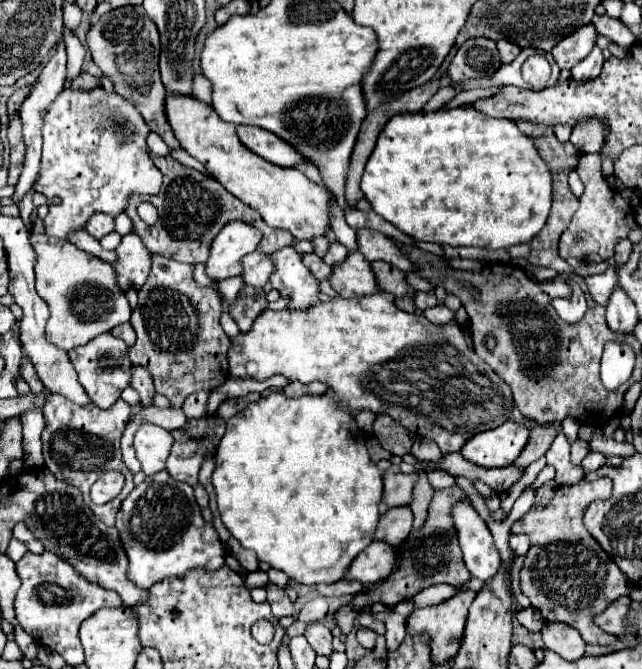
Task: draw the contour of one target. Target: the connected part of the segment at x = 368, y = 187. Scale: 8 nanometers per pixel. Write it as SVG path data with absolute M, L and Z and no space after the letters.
M466 106L466 108L448 110L448 112L428 112L428 114L416 112L416 114L394 116L386 124L382 134L378 136L376 148L374 148L372 156L368 158L368 164L366 164L364 176L362 176L362 192L368 198L368 202L372 204L376 214L380 214L384 220L388 220L398 230L402 230L404 234L408 234L416 240L450 244L450 246L476 246L476 248L486 248L486 250L498 250L498 248L508 250L516 244L530 242L546 224L546 218L548 218L550 206L552 206L552 174L550 174L550 168L546 166L546 160L538 154L534 140L526 138L518 130L516 122L510 122L506 118L490 118L490 116L474 110L472 106Z

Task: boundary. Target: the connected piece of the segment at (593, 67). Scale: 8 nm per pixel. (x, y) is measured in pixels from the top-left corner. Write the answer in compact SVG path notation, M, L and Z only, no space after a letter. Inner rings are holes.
M594 46L592 52L588 54L588 58L582 60L582 62L578 62L578 64L570 70L570 72L572 72L570 78L574 78L574 80L592 80L592 78L596 78L596 76L600 74L602 64L604 64L602 50L600 50L598 46Z

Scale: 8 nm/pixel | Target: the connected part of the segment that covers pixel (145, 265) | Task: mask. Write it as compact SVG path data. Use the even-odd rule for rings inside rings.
M136 234L122 236L120 246L116 248L116 260L110 262L118 274L118 286L124 292L138 290L150 272L150 252L144 248L142 240Z

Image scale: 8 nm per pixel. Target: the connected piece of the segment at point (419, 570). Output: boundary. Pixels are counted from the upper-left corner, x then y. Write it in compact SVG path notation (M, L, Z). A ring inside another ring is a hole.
M458 486L446 488L446 490L434 490L432 502L428 506L428 518L426 524L418 534L410 534L398 548L398 568L380 582L380 586L370 588L370 596L382 594L382 604L394 608L400 600L410 600L416 592L436 586L436 584L462 584L470 580L470 572L464 566L462 552L458 546L458 536L454 534L454 524L450 518L450 508L454 508L454 502L460 502L462 498L468 500L466 492Z

